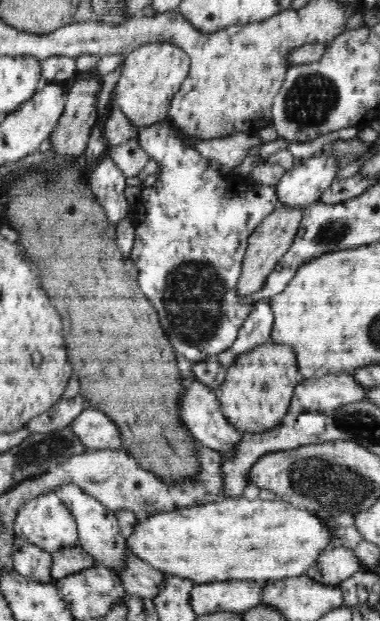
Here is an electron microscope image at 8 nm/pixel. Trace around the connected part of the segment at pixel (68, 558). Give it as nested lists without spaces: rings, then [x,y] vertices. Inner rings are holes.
[[[79,545],[71,548],[61,548],[51,553],[51,579],[57,581],[80,570],[89,569],[95,565],[94,557],[89,555]]]

